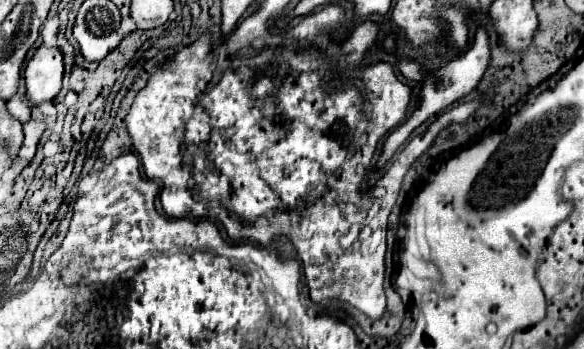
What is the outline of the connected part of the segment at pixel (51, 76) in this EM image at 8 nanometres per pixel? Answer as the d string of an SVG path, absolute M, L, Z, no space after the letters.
M41 46L25 68L25 100L29 108L51 102L63 80L63 54L59 48Z

